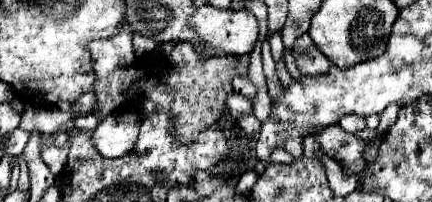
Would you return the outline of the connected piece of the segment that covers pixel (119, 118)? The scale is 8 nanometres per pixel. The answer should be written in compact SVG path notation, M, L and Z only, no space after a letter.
M112 113L92 133L96 151L108 159L122 157L136 145L140 117L136 113Z

